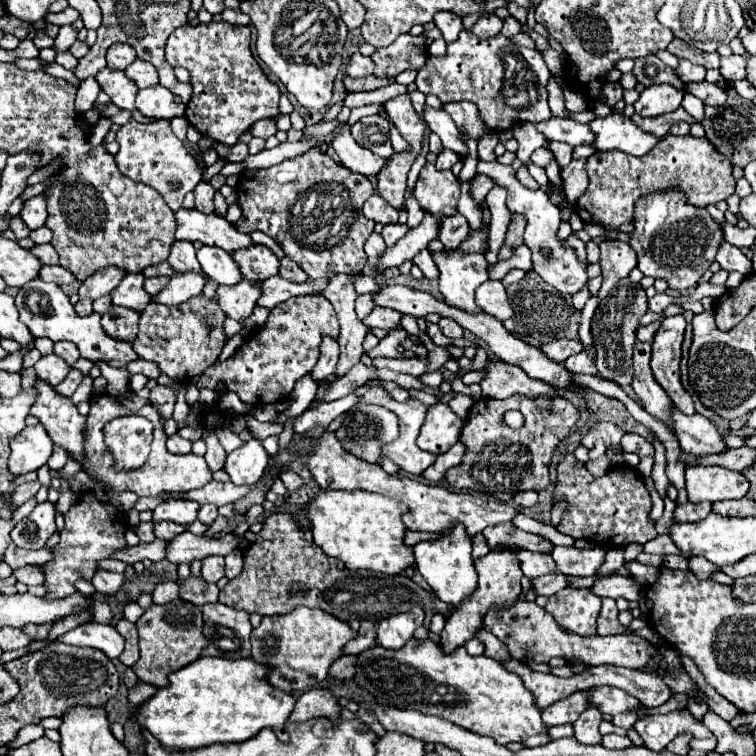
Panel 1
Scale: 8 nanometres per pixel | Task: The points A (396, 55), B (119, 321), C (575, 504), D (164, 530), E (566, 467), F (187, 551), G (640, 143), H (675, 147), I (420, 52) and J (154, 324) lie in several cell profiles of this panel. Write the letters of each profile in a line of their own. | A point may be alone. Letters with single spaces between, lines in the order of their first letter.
A I
B
C E
D
F
G
H
J

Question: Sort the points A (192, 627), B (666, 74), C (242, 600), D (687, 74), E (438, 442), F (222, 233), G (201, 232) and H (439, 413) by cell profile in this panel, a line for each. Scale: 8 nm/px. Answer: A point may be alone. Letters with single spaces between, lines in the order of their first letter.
A
B
C
D
E H
F G

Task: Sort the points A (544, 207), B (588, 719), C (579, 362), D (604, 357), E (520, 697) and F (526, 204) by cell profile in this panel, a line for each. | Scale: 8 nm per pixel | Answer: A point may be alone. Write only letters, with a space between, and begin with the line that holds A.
A F
B
C
D
E

